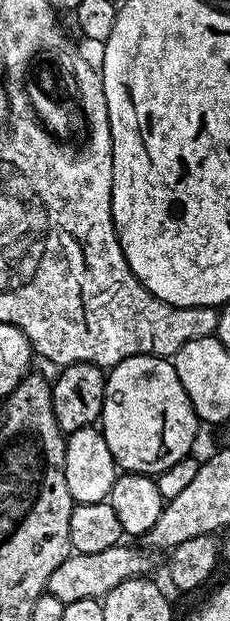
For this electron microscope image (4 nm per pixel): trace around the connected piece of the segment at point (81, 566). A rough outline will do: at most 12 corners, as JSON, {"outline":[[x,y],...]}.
{"outline":[[122,542],[73,552],[47,578],[65,605],[148,577],[154,553]]}

